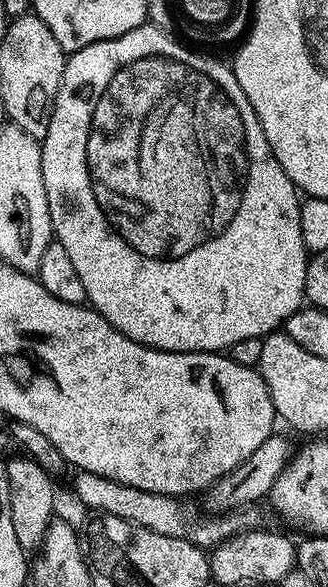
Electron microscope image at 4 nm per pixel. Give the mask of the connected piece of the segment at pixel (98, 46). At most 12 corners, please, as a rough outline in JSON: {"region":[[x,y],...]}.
{"region":[[68,54],[55,241],[127,339],[306,304],[302,198],[232,68]]}

